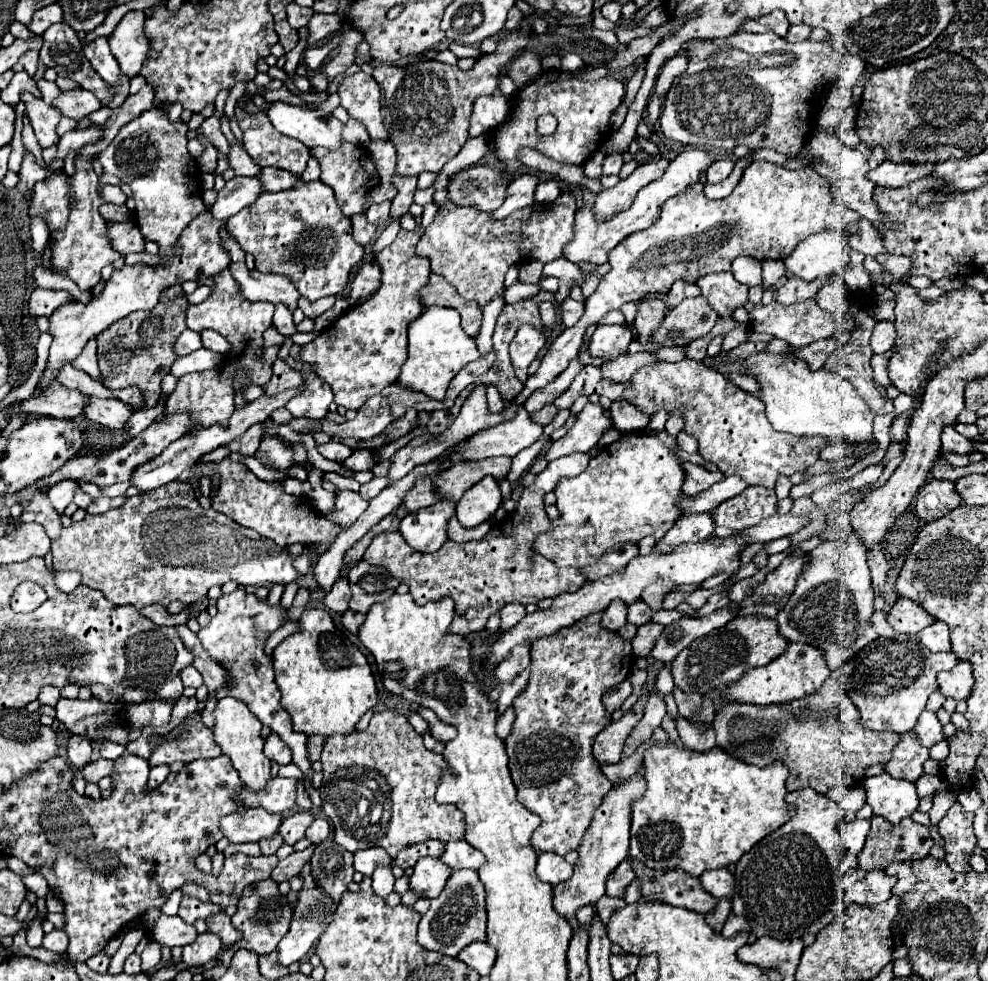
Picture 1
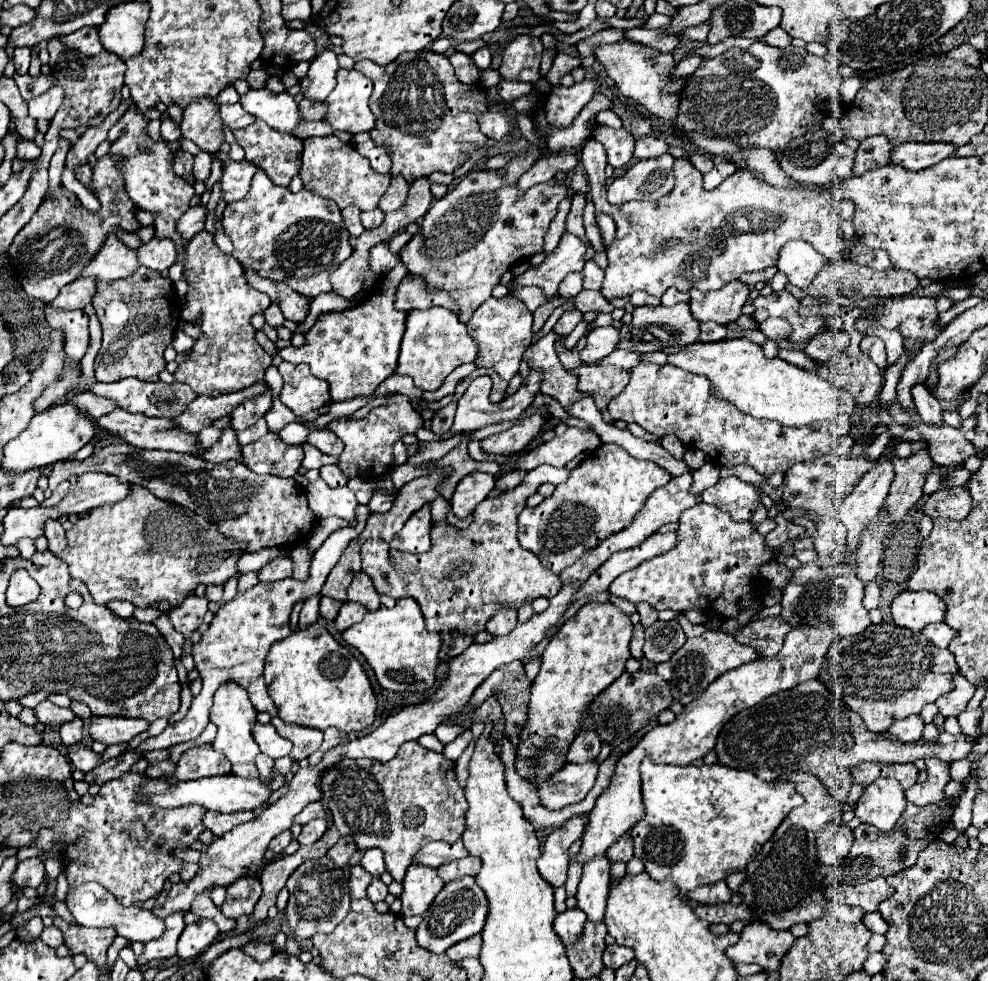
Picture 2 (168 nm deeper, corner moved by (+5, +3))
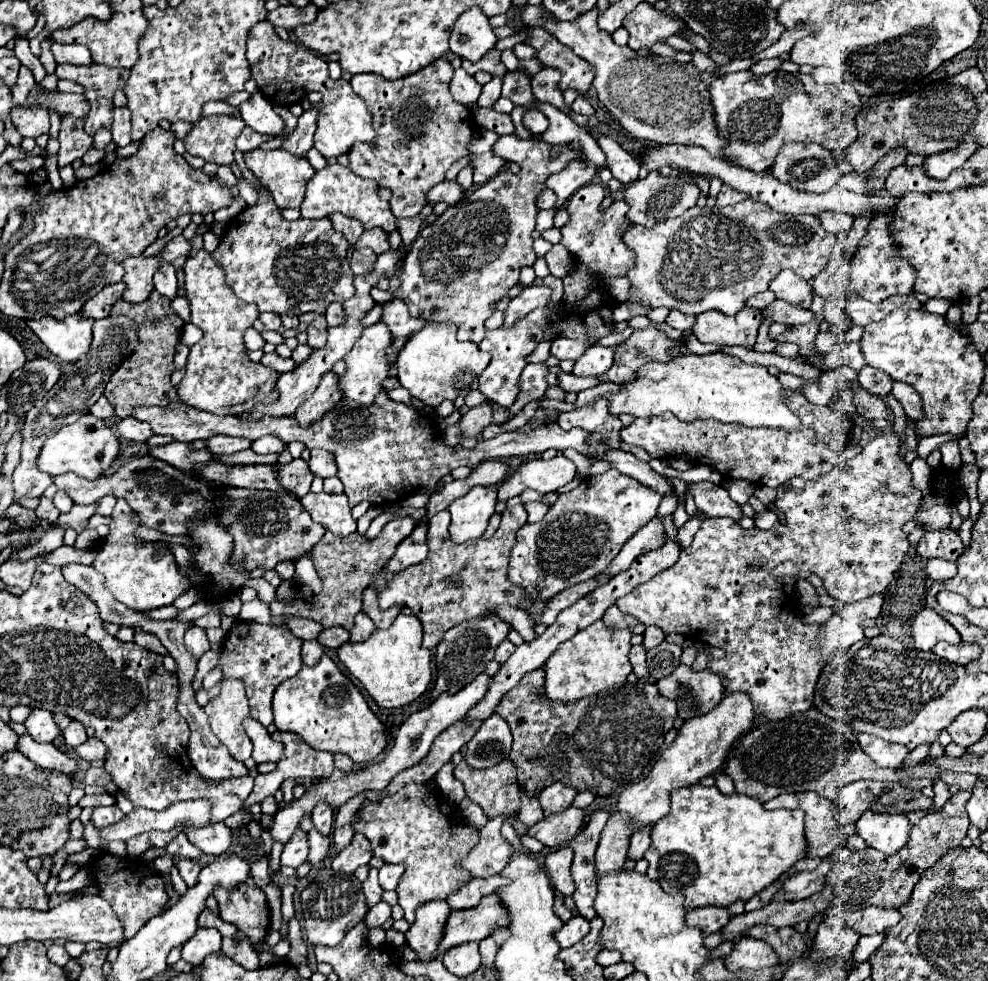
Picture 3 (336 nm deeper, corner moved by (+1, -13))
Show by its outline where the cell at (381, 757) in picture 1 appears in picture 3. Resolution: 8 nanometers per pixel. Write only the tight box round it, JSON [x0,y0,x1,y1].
[353,782,479,924]

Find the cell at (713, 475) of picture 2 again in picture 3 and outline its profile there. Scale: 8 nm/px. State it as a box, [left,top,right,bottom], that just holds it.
[677,510,701,546]

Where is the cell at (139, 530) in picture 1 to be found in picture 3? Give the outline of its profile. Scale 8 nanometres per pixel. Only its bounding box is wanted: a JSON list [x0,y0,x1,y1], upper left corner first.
[91,500,191,610]

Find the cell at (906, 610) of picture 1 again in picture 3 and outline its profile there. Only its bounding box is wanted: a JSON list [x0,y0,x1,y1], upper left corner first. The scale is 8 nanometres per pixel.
[911,608,961,650]

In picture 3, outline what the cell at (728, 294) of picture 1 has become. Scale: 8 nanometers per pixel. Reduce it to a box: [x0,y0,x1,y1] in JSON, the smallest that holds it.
[691,306,759,348]

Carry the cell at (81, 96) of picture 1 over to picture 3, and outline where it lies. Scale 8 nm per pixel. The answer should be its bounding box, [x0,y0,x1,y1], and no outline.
[13,108,49,138]

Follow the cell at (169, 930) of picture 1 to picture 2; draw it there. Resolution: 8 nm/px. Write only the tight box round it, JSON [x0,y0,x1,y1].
[63,882,165,944]

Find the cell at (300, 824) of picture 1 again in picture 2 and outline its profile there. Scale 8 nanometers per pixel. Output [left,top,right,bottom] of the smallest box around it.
[295,802,325,824]

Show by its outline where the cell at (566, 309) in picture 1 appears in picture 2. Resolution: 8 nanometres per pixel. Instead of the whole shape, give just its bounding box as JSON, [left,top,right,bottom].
[553,310,583,336]

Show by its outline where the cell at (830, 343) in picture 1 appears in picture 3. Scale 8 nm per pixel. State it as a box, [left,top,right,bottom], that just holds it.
[821,342,865,370]

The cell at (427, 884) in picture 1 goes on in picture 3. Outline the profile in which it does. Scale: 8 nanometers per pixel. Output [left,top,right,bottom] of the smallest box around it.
[405,900,451,960]

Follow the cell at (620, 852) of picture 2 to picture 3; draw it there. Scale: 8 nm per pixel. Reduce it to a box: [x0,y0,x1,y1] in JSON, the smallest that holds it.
[627,826,653,860]

